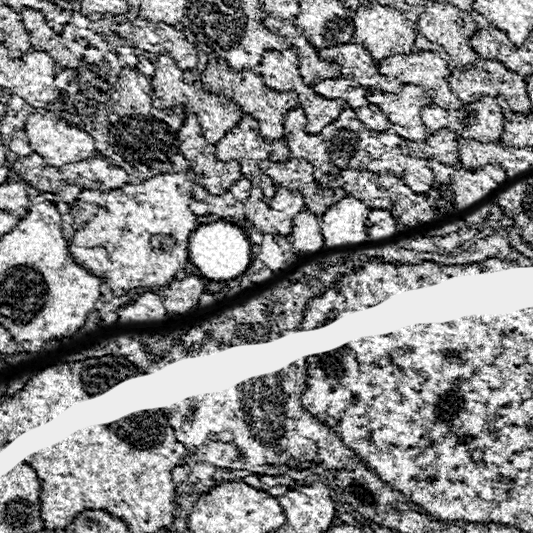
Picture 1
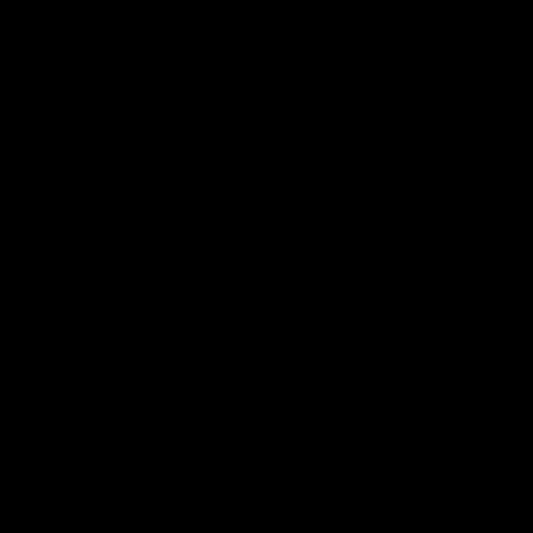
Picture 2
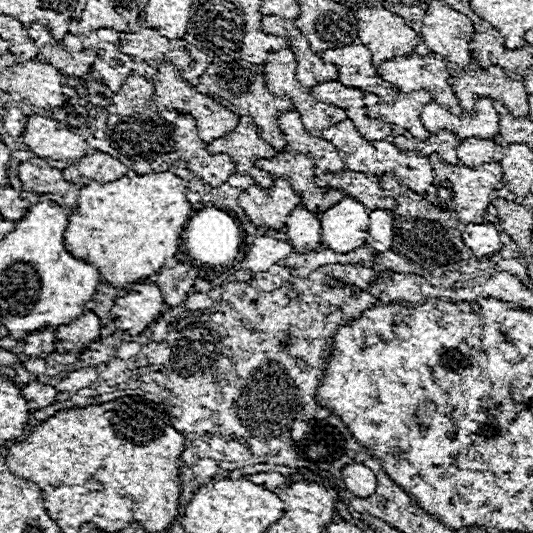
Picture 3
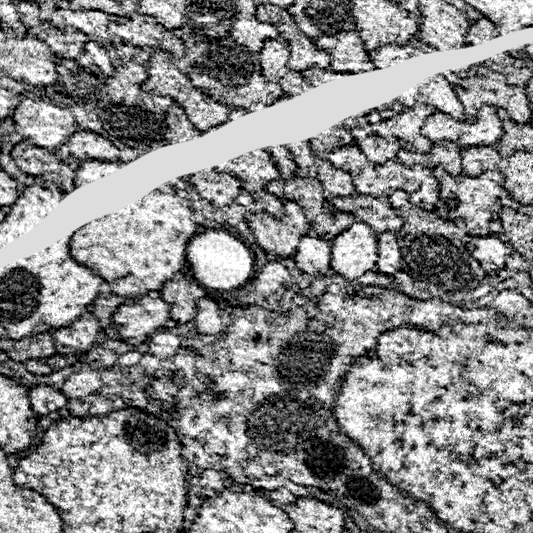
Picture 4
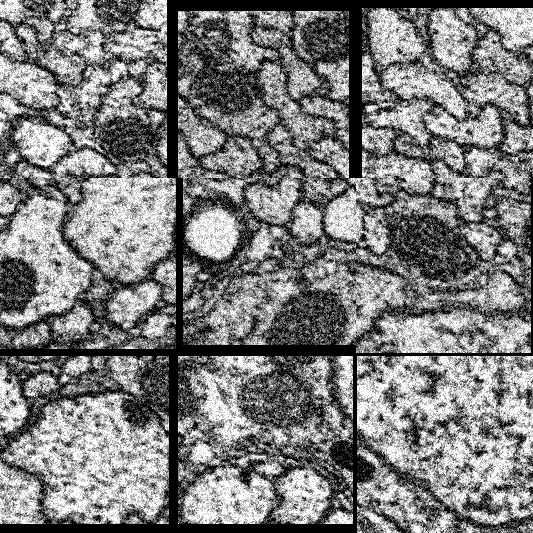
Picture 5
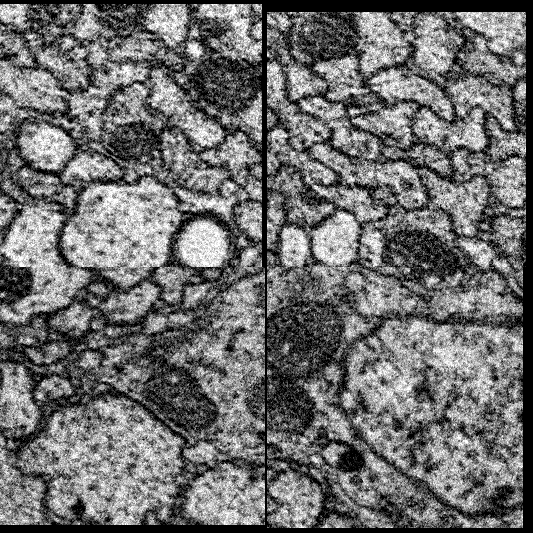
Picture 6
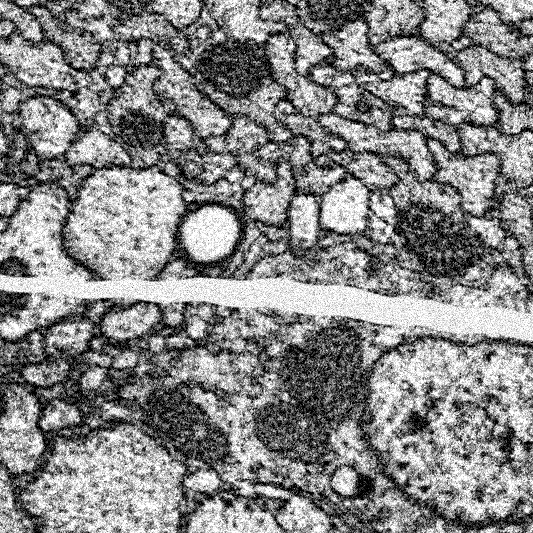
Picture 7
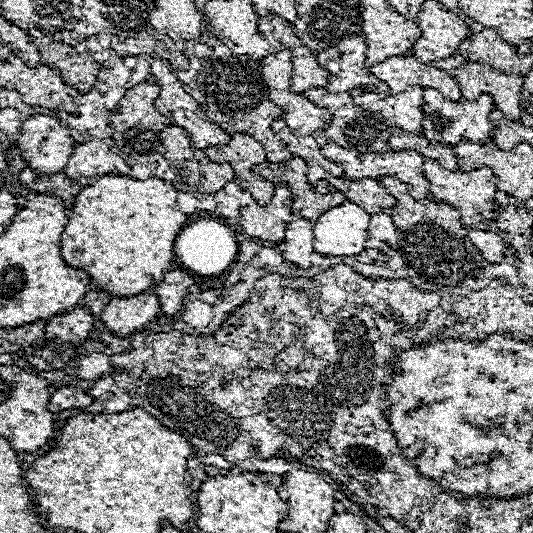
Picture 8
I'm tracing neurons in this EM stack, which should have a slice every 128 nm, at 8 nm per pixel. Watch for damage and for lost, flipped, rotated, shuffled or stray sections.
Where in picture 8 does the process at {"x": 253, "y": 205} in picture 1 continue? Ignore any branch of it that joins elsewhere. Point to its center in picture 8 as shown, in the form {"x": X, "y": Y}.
{"x": 269, "y": 222}

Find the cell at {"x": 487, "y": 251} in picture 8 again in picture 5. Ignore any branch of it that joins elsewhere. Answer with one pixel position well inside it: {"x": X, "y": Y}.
{"x": 484, "y": 238}

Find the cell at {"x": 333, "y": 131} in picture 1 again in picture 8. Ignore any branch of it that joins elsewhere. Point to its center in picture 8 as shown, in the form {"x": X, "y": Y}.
{"x": 405, "y": 165}

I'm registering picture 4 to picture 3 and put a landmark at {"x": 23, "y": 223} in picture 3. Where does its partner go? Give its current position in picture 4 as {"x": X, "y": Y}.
{"x": 17, "y": 209}

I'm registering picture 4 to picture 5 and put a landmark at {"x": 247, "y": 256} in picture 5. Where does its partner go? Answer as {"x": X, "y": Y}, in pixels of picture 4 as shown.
{"x": 251, "y": 289}

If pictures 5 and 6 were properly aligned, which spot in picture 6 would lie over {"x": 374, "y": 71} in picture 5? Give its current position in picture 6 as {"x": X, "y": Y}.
{"x": 360, "y": 75}

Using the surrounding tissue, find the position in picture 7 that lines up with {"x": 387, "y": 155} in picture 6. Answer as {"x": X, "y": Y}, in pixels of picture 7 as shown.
{"x": 397, "y": 123}

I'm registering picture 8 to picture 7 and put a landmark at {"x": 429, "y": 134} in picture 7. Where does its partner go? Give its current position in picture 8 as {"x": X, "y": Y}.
{"x": 427, "y": 152}

